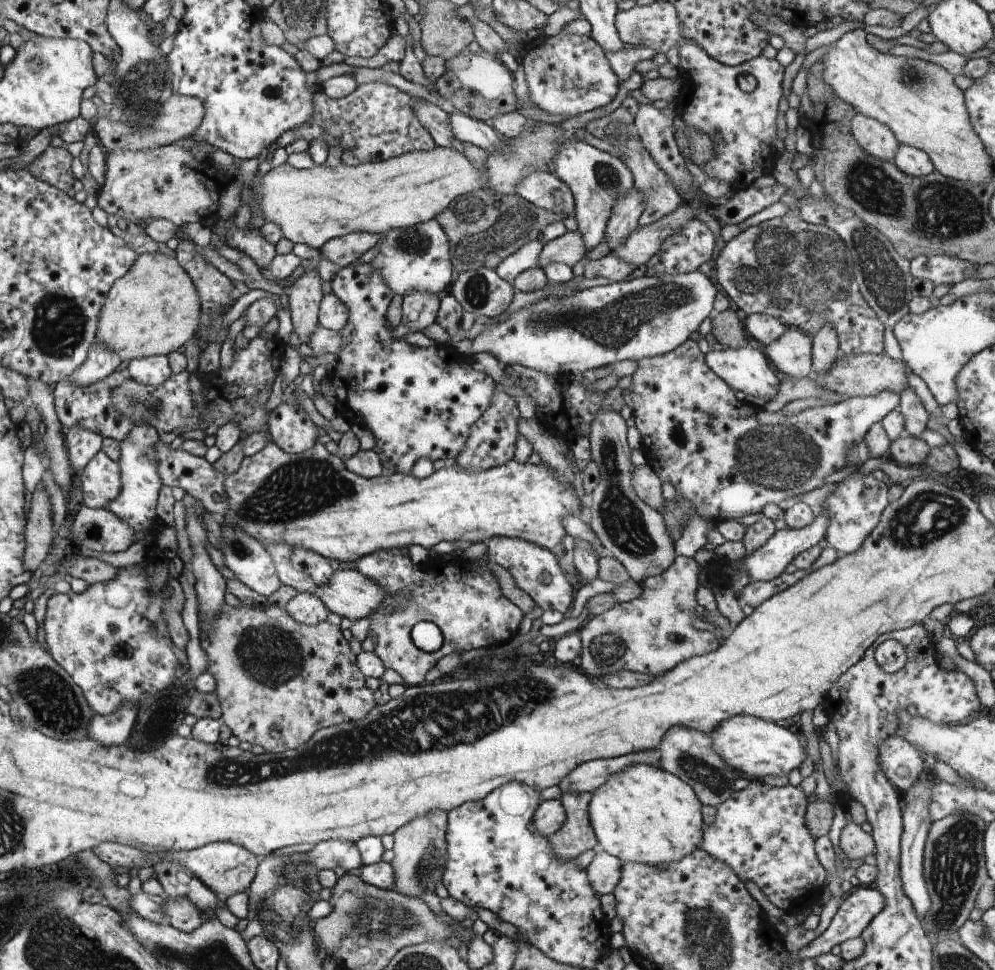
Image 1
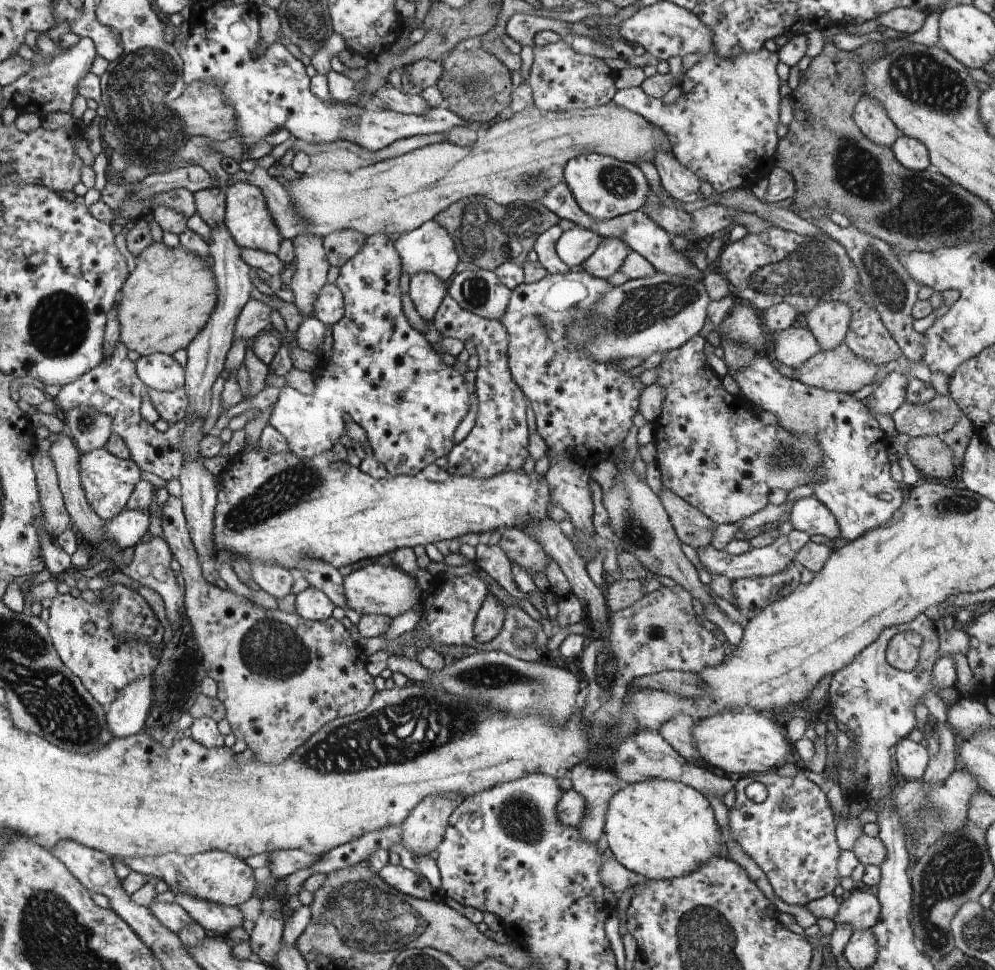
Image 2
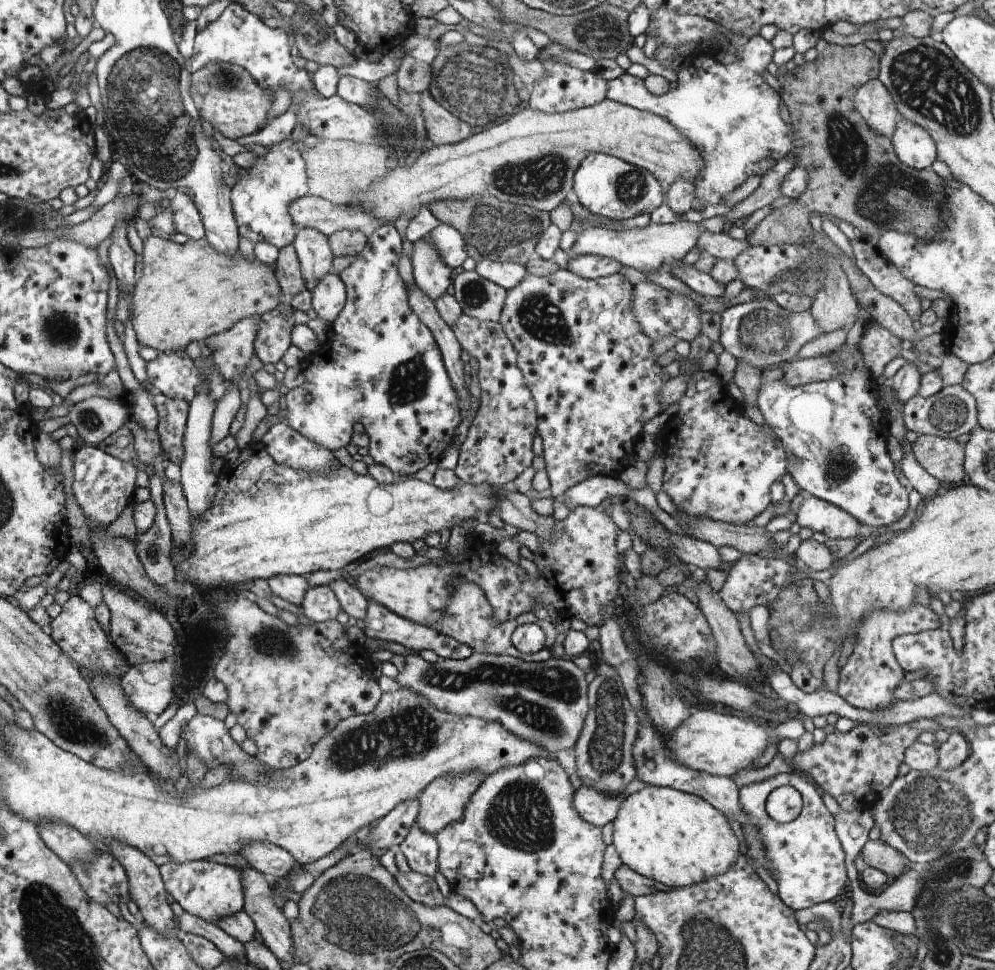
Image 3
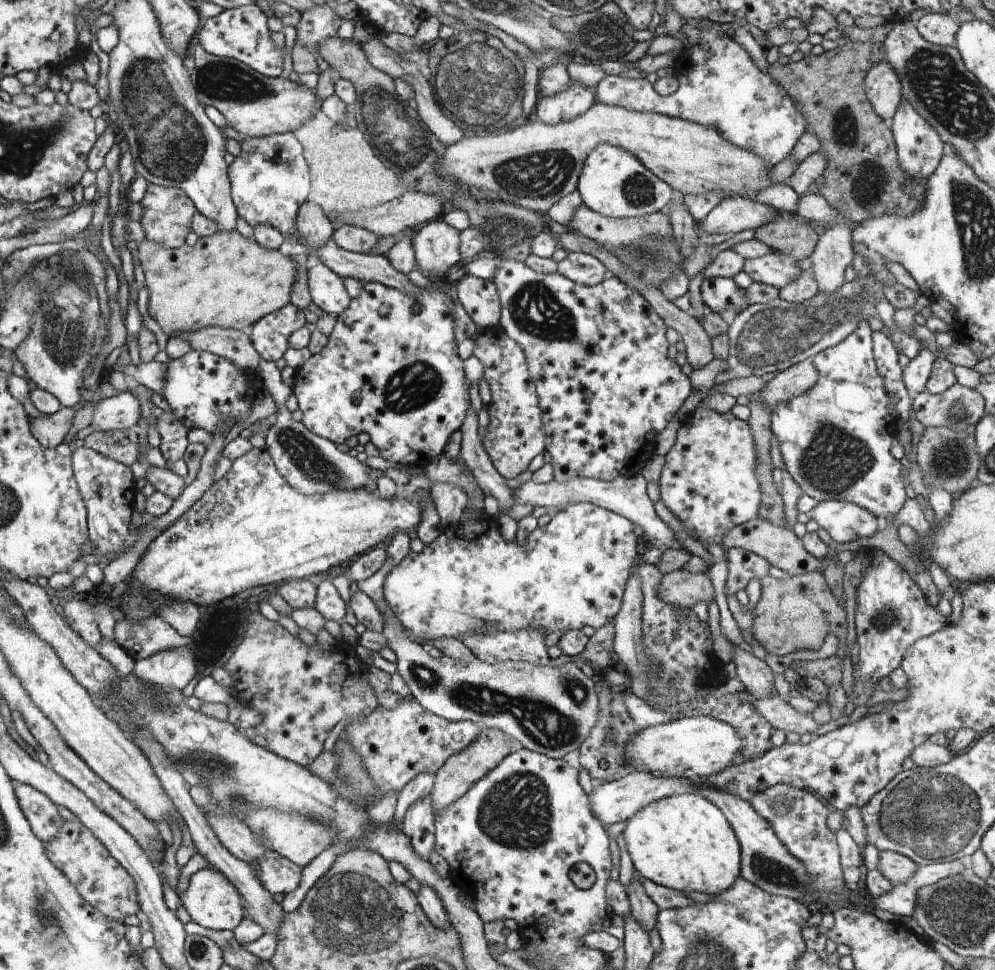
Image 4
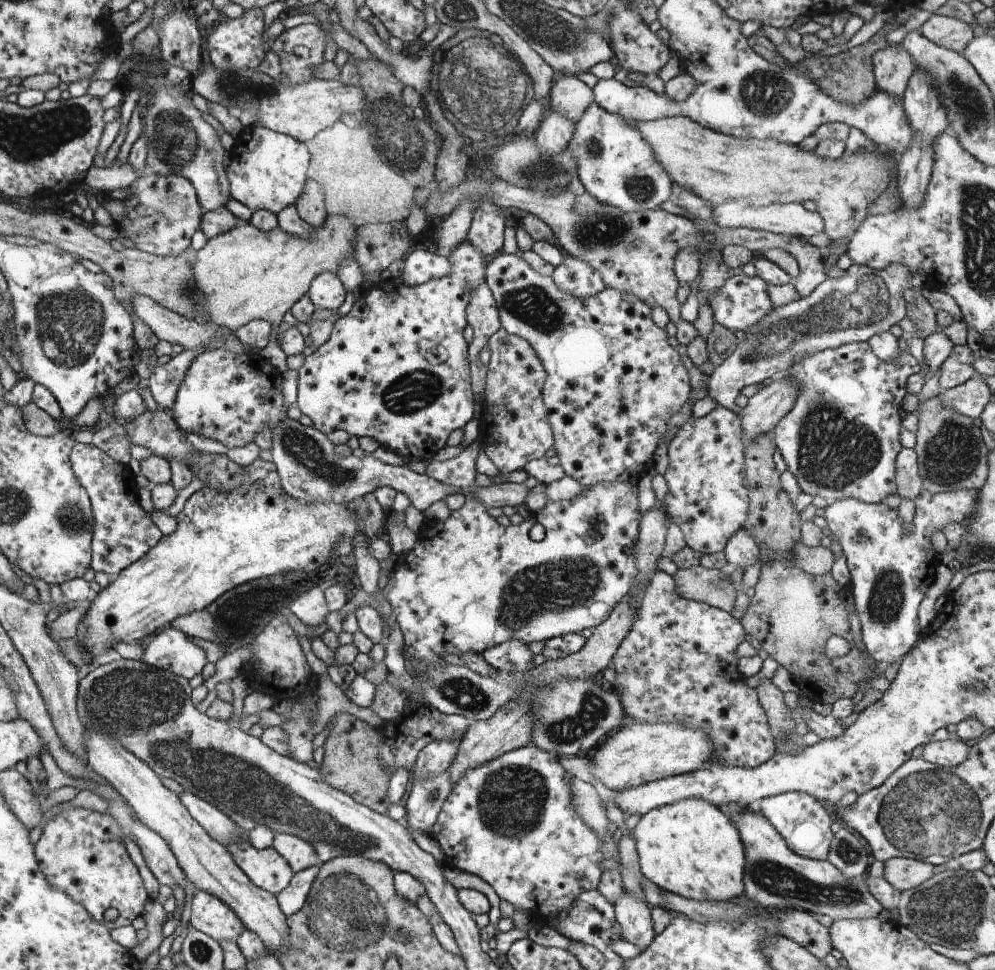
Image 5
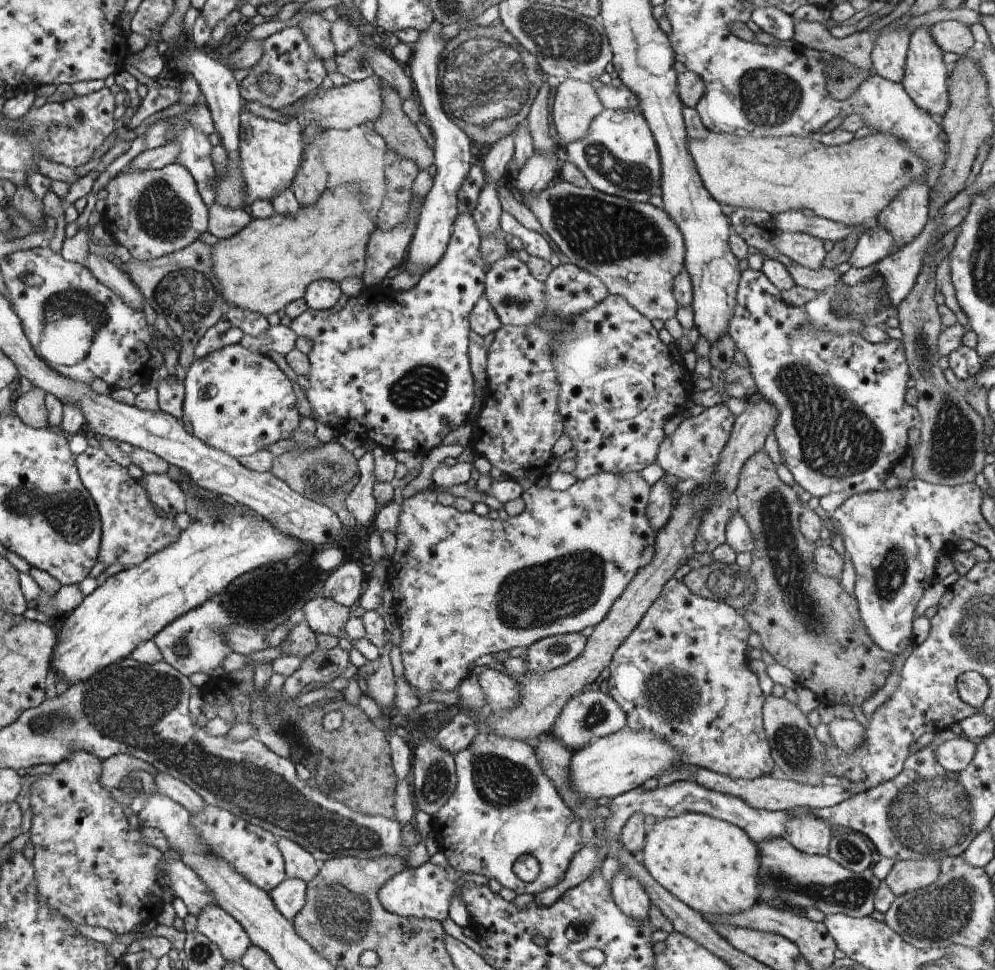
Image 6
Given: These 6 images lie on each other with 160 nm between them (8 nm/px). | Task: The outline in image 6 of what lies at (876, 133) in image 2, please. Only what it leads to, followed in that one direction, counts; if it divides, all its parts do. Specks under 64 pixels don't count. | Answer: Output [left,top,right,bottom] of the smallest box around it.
[870,29,910,83]

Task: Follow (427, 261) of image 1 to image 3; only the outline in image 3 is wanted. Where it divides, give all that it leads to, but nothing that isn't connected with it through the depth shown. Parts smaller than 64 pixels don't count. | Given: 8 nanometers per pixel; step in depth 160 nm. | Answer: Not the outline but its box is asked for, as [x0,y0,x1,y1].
[428,223,469,269]

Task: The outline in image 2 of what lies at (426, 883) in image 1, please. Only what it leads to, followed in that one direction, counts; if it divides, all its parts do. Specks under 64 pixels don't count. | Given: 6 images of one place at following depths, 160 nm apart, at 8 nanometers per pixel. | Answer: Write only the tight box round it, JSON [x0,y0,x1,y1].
[401,793,462,855]

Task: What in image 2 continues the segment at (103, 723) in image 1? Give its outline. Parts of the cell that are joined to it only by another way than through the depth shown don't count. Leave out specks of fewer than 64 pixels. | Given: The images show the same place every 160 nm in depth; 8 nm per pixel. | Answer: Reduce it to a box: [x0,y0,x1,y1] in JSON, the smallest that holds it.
[106,677,153,737]

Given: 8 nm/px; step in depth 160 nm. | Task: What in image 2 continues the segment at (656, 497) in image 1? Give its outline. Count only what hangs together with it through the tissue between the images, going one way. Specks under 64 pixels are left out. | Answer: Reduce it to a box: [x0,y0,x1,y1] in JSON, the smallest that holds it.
[658,488,718,550]

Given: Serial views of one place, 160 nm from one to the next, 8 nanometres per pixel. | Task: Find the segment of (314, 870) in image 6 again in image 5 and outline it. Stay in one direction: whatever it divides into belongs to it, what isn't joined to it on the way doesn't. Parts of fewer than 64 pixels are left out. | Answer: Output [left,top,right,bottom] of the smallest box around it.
[273,832,320,873]

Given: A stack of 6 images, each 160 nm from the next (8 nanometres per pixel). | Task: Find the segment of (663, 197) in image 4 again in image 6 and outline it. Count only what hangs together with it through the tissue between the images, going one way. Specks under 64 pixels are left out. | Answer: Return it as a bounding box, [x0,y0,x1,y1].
[562,109,662,203]

